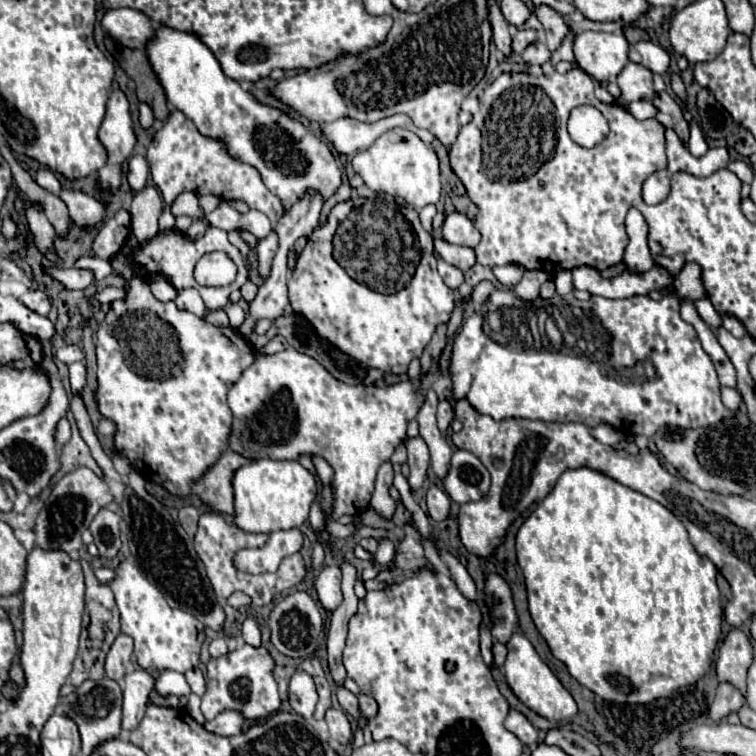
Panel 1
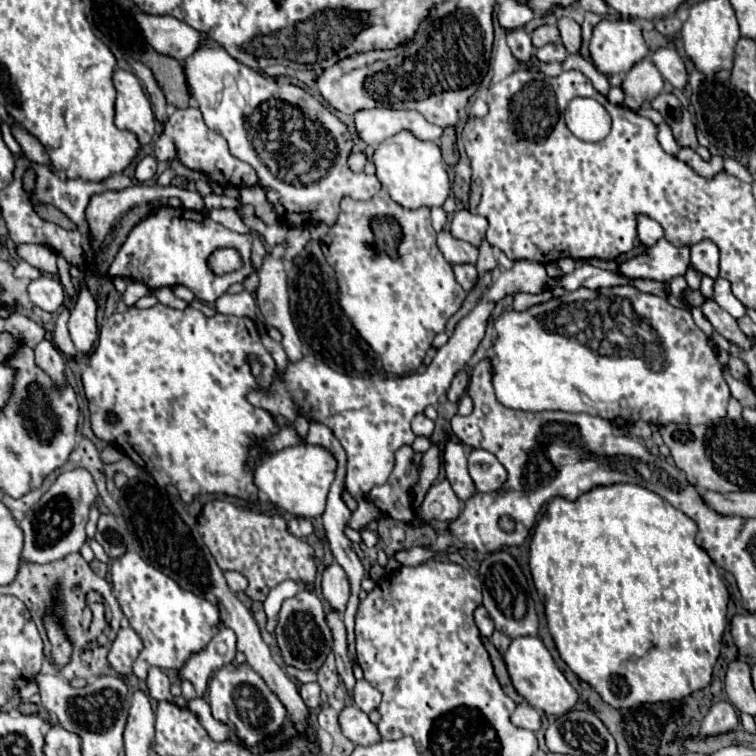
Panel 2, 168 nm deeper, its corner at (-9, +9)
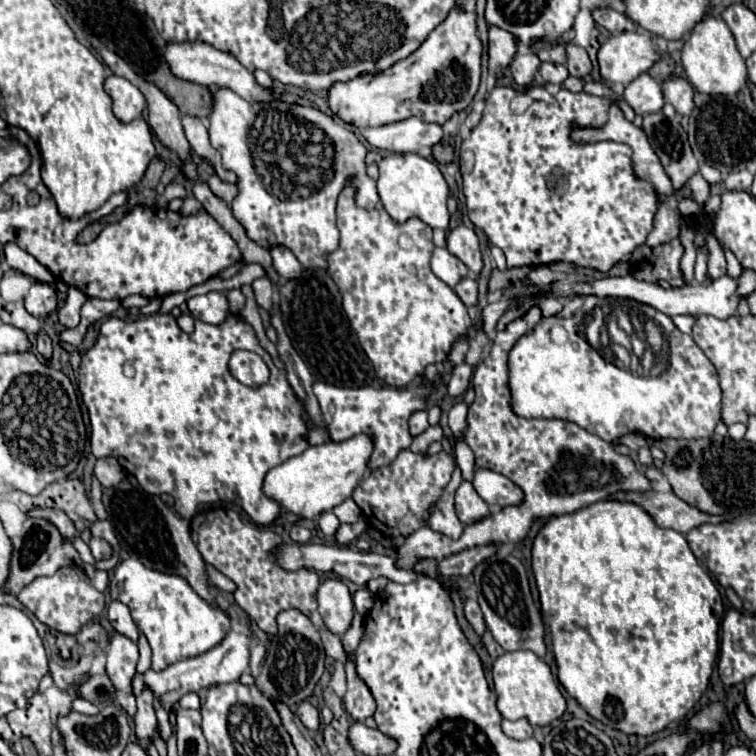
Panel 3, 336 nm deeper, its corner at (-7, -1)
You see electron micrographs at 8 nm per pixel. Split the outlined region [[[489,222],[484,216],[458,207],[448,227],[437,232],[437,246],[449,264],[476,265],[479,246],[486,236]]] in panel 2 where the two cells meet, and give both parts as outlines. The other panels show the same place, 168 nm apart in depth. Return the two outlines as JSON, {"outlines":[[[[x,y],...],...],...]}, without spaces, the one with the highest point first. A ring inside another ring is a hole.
{"outlines":[[[[458,207],[457,211],[450,217],[448,228],[454,238],[465,240],[479,247],[488,231],[489,222],[484,216],[472,214],[468,209]]],[[[444,227],[443,230],[437,232],[437,246],[446,261],[451,265],[464,263],[476,265],[479,247],[465,240],[454,238],[448,227]]]]}

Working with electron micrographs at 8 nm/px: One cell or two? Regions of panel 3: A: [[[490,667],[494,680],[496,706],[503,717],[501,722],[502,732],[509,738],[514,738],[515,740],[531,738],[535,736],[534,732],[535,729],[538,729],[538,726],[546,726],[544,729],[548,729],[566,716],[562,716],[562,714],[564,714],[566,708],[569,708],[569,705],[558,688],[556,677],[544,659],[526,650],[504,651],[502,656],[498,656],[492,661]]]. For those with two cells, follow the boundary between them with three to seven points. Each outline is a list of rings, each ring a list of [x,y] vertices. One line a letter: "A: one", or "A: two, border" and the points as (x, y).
A: two, border (503, 719), (513, 720), (523, 717), (534, 729)

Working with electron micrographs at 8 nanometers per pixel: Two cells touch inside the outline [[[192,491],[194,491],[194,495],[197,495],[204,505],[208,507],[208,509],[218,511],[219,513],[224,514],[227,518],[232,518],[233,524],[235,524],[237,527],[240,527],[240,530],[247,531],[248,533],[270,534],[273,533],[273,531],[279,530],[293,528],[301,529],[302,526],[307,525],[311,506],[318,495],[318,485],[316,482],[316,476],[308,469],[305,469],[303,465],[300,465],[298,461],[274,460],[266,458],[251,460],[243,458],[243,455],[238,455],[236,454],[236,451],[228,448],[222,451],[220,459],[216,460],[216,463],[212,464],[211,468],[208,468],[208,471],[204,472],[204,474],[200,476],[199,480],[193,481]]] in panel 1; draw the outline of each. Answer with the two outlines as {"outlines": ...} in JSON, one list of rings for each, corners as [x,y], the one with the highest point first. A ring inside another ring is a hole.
{"outlines":[[[[231,448],[224,449],[220,459],[212,464],[208,471],[193,481],[192,491],[210,510],[218,511],[227,518],[234,516],[234,490],[232,490],[232,476],[235,471],[243,467],[251,459],[243,458]]],[[[256,459],[243,465],[232,476],[234,490],[233,524],[248,533],[273,531],[307,525],[311,506],[318,495],[316,476],[298,461]]]]}

